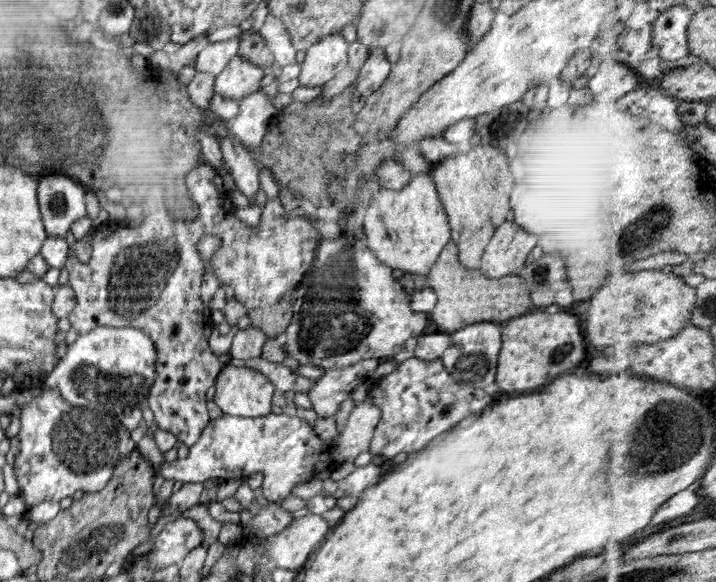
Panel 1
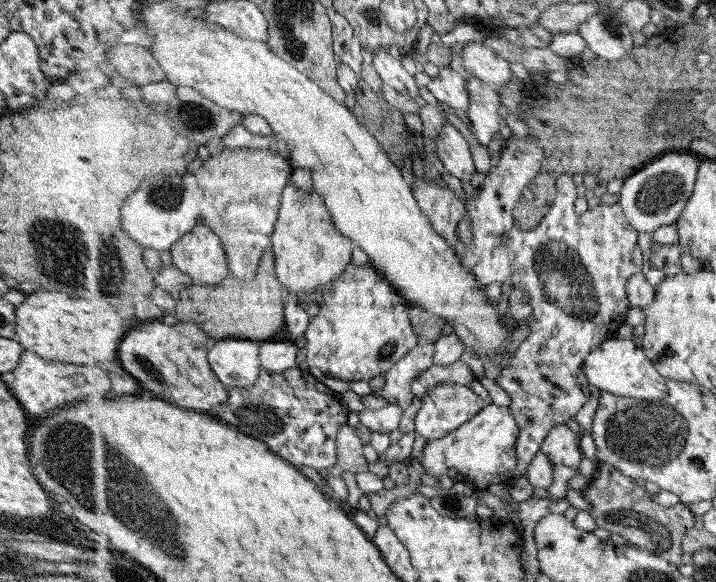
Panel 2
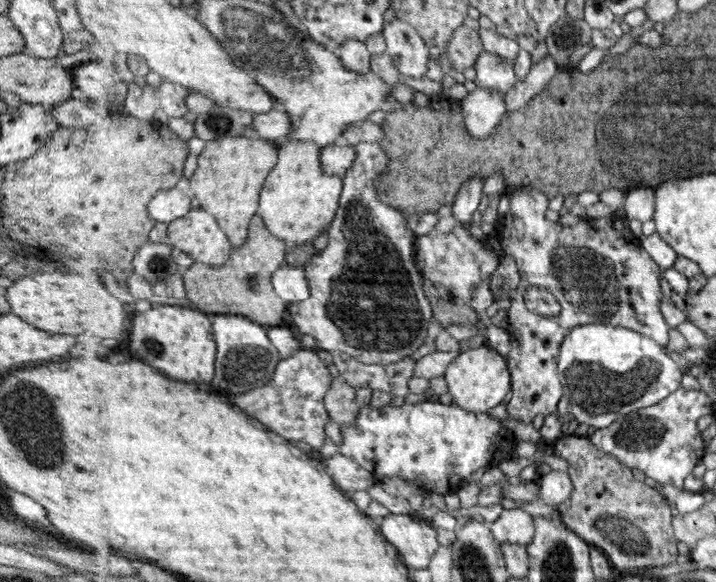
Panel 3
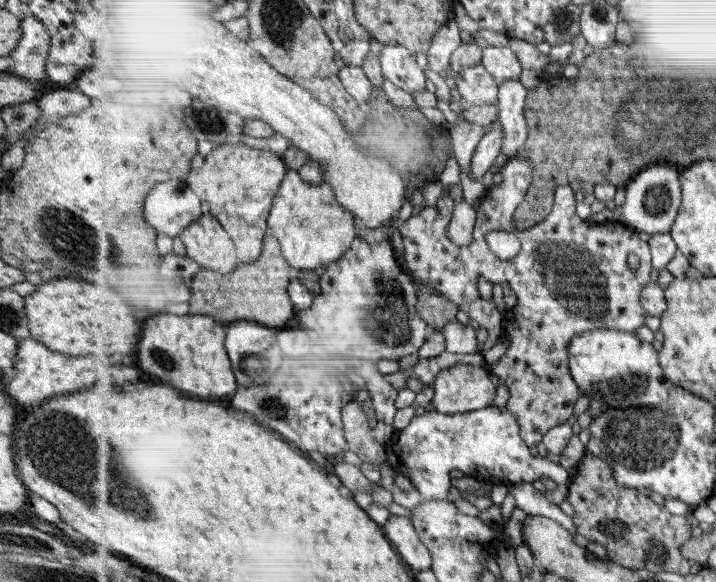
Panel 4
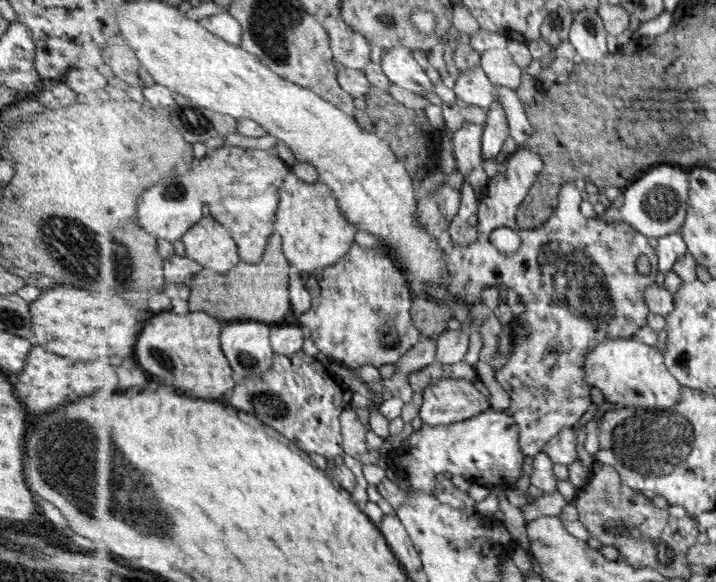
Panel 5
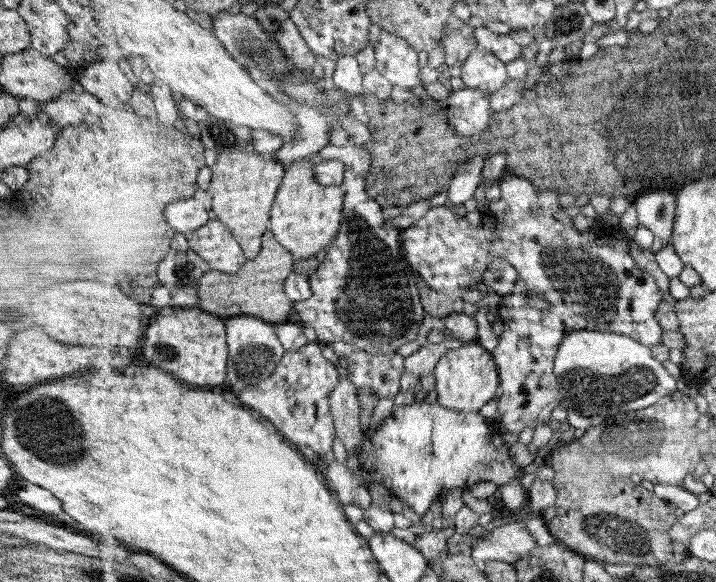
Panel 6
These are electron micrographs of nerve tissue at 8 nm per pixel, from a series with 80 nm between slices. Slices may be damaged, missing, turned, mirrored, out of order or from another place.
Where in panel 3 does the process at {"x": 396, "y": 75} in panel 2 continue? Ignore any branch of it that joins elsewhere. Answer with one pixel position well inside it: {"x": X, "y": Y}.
{"x": 405, "y": 43}

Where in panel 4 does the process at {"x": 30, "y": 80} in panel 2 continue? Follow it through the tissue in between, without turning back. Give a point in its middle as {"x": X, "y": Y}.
{"x": 28, "y": 60}

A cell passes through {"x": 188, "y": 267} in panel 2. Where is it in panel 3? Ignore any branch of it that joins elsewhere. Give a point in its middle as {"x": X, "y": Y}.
{"x": 197, "y": 233}

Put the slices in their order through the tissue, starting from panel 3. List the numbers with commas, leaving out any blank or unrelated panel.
3, 6, 1, 4, 5, 2

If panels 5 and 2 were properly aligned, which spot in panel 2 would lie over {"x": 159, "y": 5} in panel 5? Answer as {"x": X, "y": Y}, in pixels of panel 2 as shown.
{"x": 173, "y": 1}

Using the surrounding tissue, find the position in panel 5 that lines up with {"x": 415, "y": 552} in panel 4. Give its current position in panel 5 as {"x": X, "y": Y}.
{"x": 409, "y": 552}

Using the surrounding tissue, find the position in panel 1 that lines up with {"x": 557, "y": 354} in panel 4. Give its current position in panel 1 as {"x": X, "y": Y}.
{"x": 160, "y": 356}

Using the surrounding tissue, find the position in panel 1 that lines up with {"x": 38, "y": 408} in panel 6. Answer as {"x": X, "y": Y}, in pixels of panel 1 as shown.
{"x": 687, "y": 408}

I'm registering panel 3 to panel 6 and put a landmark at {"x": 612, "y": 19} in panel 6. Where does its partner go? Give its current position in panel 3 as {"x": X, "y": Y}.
{"x": 609, "y": 30}

